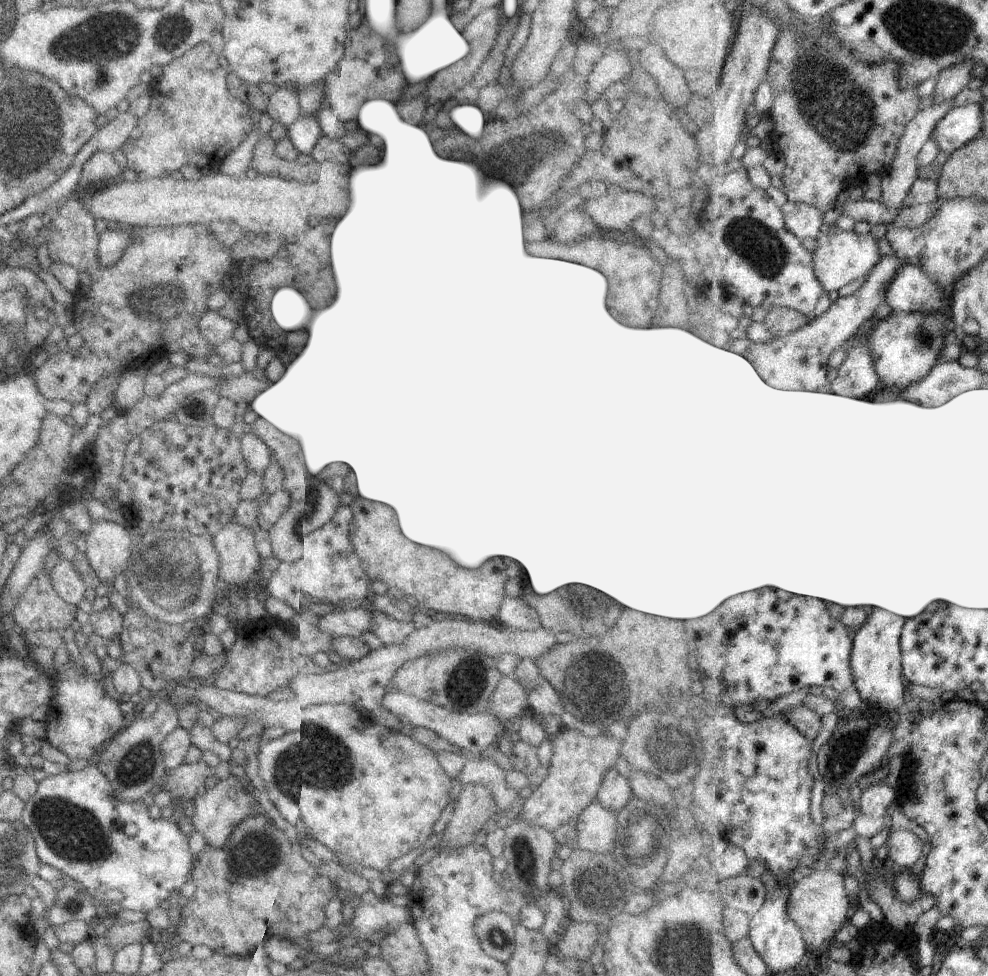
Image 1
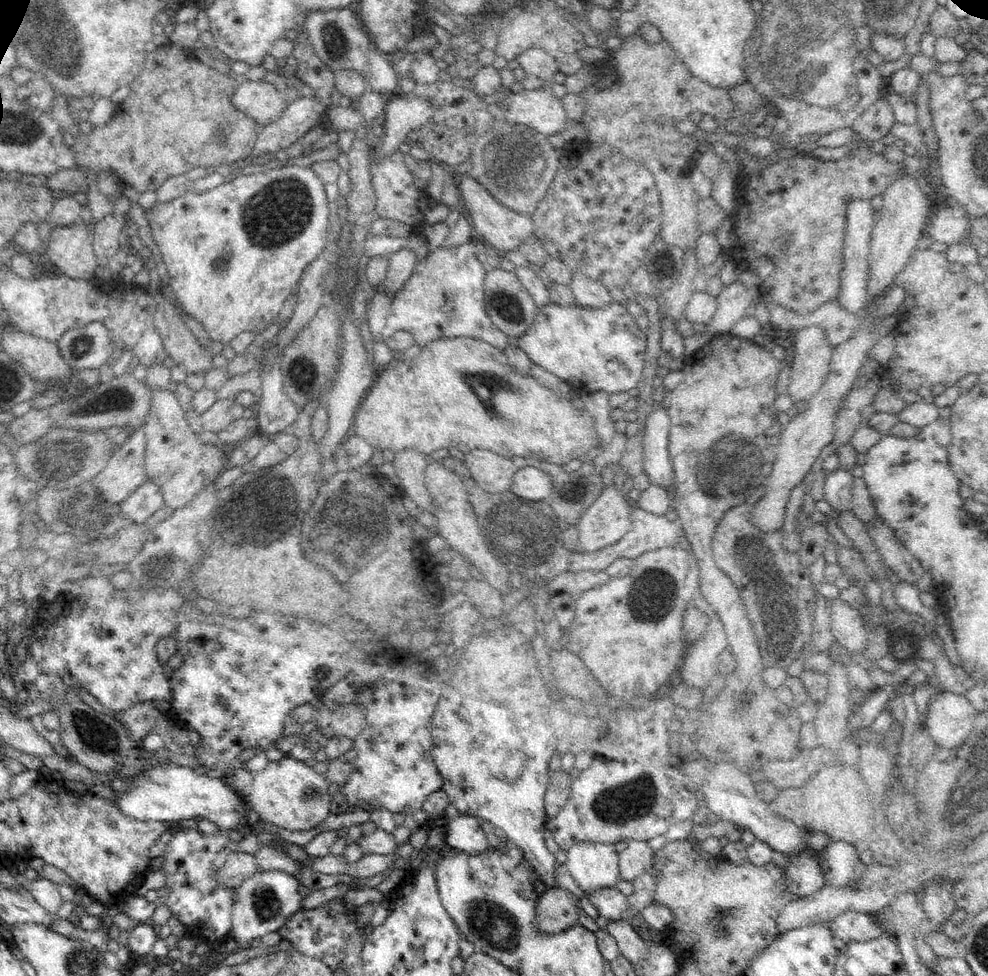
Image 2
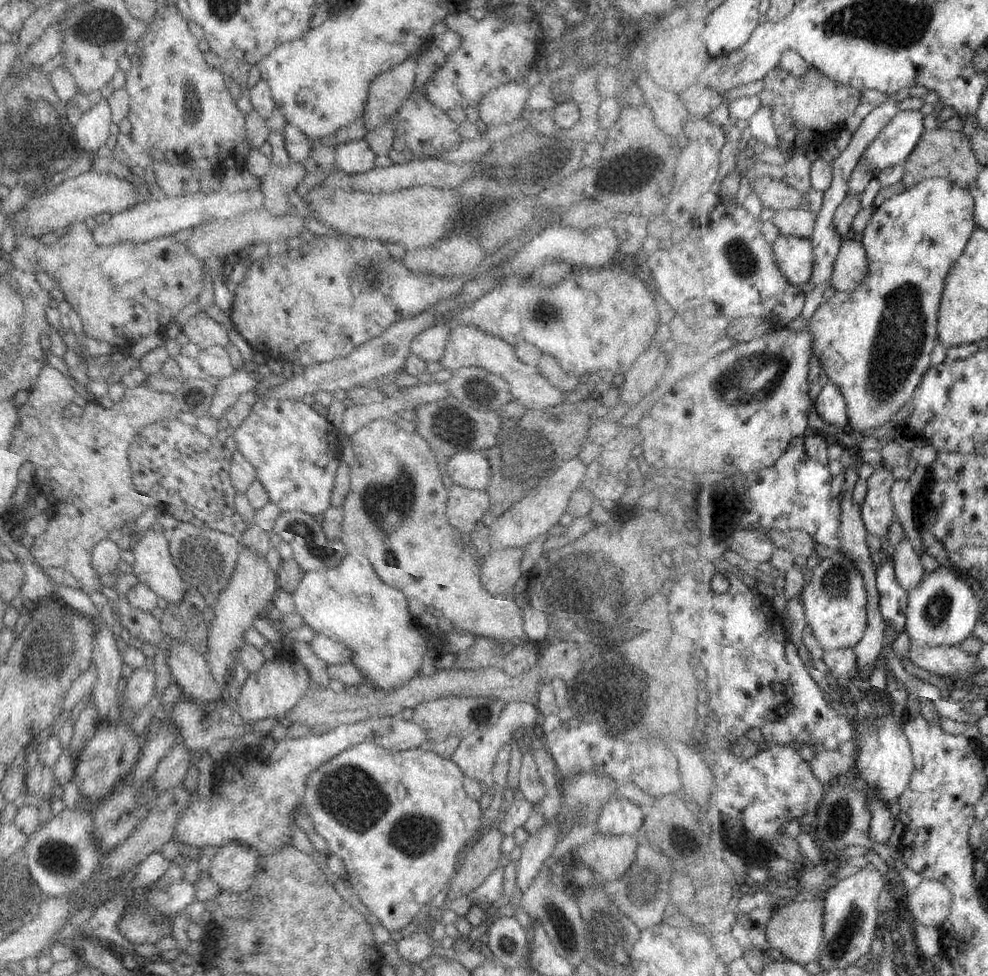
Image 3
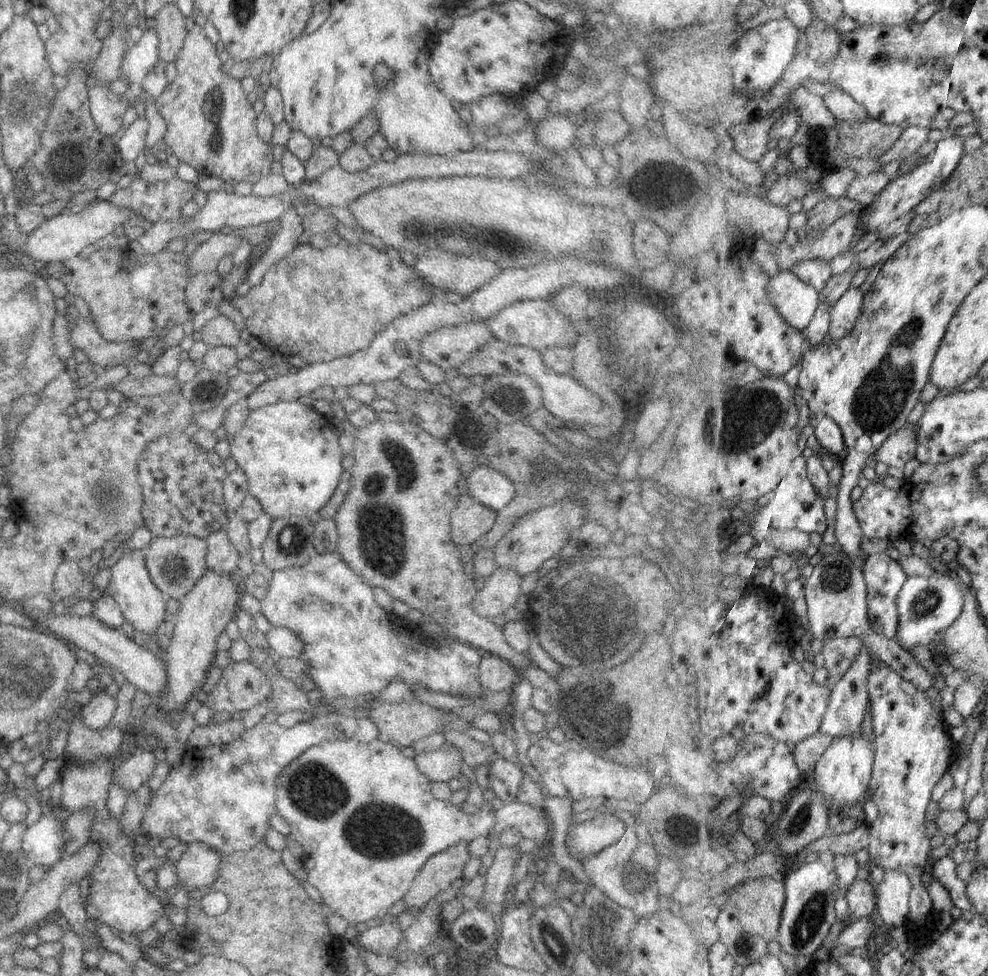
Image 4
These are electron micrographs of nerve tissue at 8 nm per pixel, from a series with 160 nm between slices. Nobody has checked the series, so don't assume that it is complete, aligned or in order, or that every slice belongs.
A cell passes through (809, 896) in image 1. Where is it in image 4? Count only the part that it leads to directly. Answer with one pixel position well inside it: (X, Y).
(761, 906)

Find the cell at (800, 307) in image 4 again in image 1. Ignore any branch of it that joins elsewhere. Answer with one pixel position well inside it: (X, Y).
(841, 257)

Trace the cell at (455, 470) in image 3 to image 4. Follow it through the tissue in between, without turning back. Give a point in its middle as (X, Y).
(490, 489)

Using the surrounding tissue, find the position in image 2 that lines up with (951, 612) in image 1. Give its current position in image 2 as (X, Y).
(232, 883)

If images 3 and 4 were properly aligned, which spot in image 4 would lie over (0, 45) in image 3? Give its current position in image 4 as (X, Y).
(41, 78)

